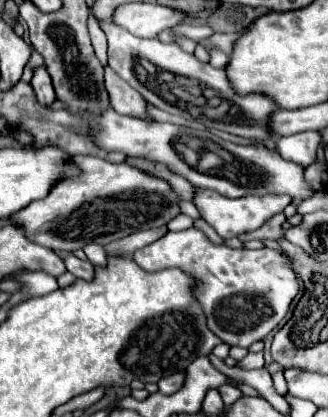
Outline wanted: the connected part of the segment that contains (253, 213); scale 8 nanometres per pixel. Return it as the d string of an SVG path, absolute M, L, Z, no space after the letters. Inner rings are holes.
M198 189L194 203L196 203L198 211L202 213L202 219L206 223L210 223L222 239L228 239L228 237L238 237L240 233L258 229L264 221L268 221L272 215L280 213L286 205L290 205L292 199L284 199L284 195L264 195L264 197L252 195L252 197L244 197L244 199L228 199L224 195L218 195L216 191Z

